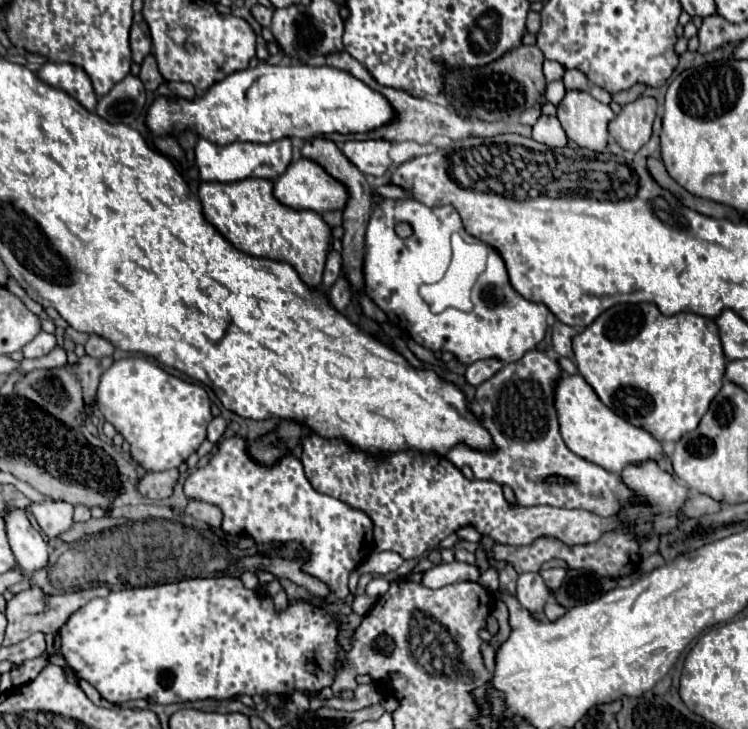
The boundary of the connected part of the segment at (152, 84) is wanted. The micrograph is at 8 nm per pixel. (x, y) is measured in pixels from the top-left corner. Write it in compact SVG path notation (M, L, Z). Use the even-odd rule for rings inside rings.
M148 55L148 57L142 61L142 65L140 65L140 75L138 75L138 77L142 79L142 83L144 83L144 87L146 87L148 91L156 91L158 85L164 83L164 79L162 79L162 75L160 75L160 71L158 71L156 59L154 59L152 55Z

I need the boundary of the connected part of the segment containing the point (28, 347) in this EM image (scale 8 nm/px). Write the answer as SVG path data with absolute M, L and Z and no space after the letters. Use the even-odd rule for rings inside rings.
M40 331L40 333L30 341L30 343L26 343L26 345L24 345L22 355L24 355L26 359L36 359L36 357L46 355L54 345L56 345L56 337L54 337L54 335L50 335L50 333Z

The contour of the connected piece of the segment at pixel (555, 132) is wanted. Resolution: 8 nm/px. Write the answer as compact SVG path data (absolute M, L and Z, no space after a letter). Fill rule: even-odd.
M540 115L538 121L532 125L532 139L548 145L548 147L566 147L566 133L556 117Z

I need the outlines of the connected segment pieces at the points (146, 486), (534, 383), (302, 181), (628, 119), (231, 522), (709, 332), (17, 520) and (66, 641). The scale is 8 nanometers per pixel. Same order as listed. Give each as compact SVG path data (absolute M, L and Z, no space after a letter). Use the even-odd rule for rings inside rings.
M170 469L170 471L162 471L162 473L146 473L138 481L138 493L152 501L166 499L172 495L178 477L180 477L178 469Z
M528 351L520 361L504 365L494 377L476 387L476 397L470 405L492 433L498 451L484 453L458 445L446 457L456 467L468 465L476 479L508 485L514 491L518 505L586 509L600 517L612 517L612 513L634 499L634 493L620 481L618 473L610 473L566 447L554 409L554 383L560 373L558 363L540 351ZM548 475L562 475L570 483L552 485L546 481Z
M300 159L288 165L286 173L280 175L274 183L274 197L292 209L310 209L316 213L326 213L326 211L342 211L346 201L348 201L348 189L344 183L336 181L332 175L328 175L316 161L310 159Z
M638 97L626 103L622 111L608 123L610 137L630 153L636 153L652 135L652 121L656 117L656 99Z
M232 437L220 443L216 455L206 467L196 469L184 483L184 495L194 501L206 501L222 509L222 531L230 535L248 535L258 543L298 541L308 551L302 571L328 585L330 595L324 603L334 603L348 595L348 577L374 551L372 521L364 511L318 493L304 475L296 457L276 461L272 469L256 465L248 457L248 441Z
M654 303L614 305L606 309L592 325L572 339L572 349L578 373L592 385L600 401L628 423L652 433L658 441L678 441L684 433L696 429L710 401L720 391L726 371L726 357L714 319L696 313L666 317Z
M8 509L4 513L4 525L10 549L16 557L16 563L26 571L36 571L48 565L48 543L42 535L30 525L22 509Z
M234 577L184 579L154 587L110 591L108 597L88 601L60 627L60 653L78 677L86 679L112 703L130 699L148 699L160 705L196 699L220 701L238 693L250 697L278 693L288 699L296 689L318 691L332 685L336 665L344 657L334 641L338 627L332 619L332 615L304 601L276 613L270 597L248 591Z

